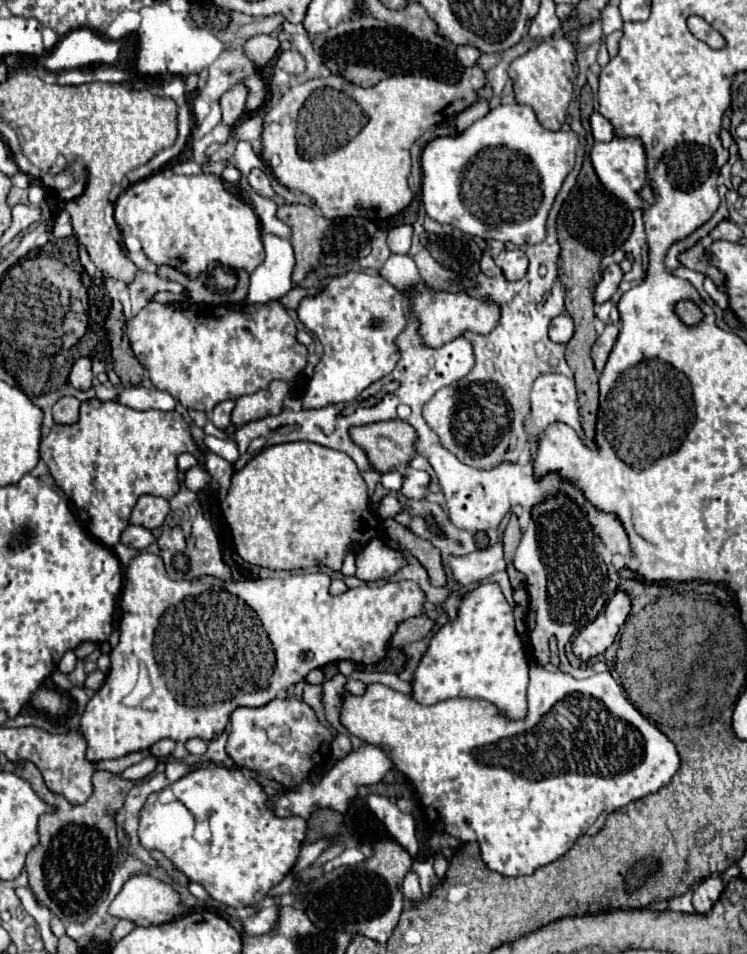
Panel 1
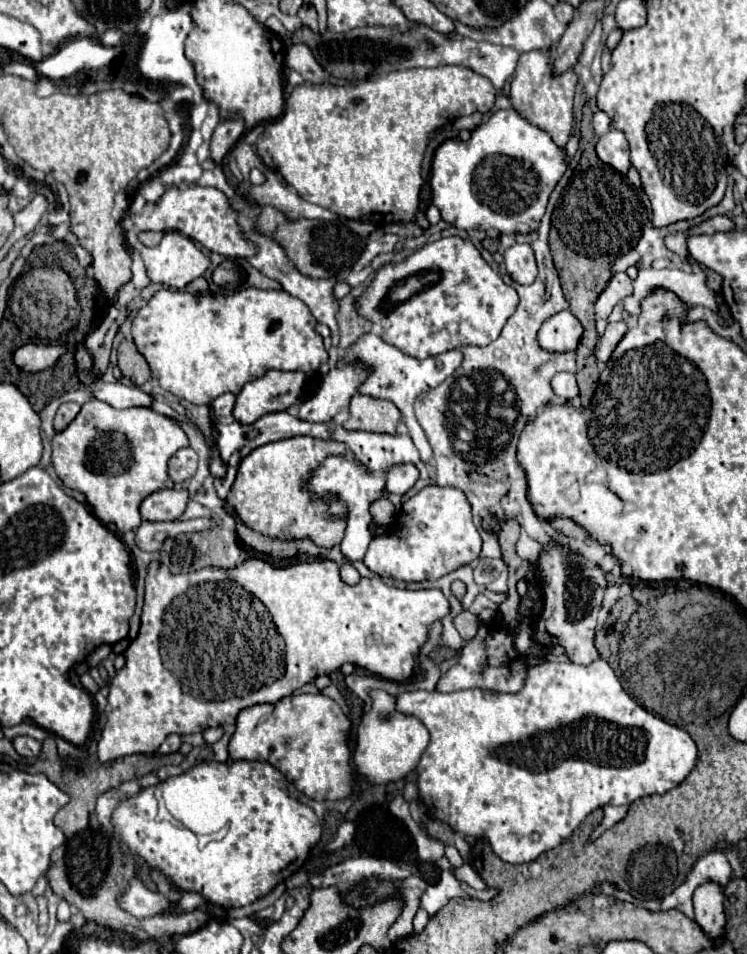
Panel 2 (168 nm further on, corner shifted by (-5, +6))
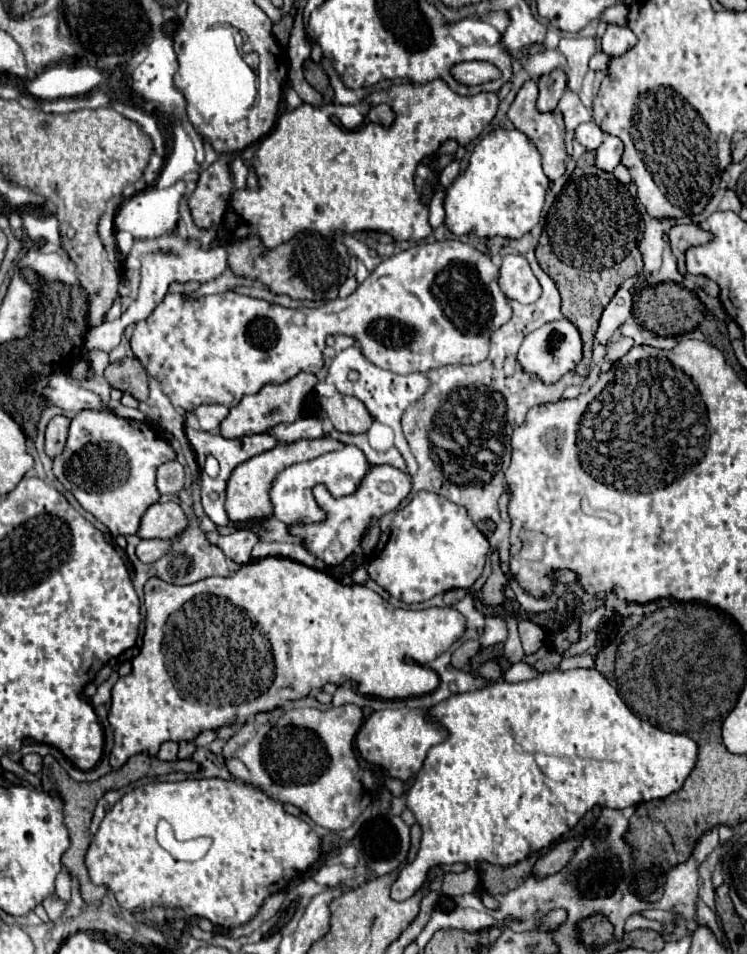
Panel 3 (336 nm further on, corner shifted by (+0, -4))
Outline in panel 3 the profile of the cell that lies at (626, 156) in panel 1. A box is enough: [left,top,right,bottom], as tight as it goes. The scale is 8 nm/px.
[595,135,623,173]

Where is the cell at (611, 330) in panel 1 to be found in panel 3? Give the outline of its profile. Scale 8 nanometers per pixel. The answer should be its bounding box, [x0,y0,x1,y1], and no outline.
[601,337,635,371]

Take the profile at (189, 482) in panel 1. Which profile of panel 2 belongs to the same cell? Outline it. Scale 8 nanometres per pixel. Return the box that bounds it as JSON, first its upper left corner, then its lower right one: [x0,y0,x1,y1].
[140,489,188,521]

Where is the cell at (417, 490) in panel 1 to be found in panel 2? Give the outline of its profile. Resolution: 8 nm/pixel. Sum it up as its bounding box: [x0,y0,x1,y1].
[386,463,418,495]

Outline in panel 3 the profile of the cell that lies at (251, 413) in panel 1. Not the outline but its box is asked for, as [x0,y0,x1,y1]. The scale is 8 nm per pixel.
[221,373,317,439]

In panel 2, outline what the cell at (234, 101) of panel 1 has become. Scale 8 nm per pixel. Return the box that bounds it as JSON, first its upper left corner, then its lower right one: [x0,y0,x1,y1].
[210,117,244,165]

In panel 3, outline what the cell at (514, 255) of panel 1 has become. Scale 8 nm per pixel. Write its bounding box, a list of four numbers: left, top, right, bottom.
[499,255,541,303]

